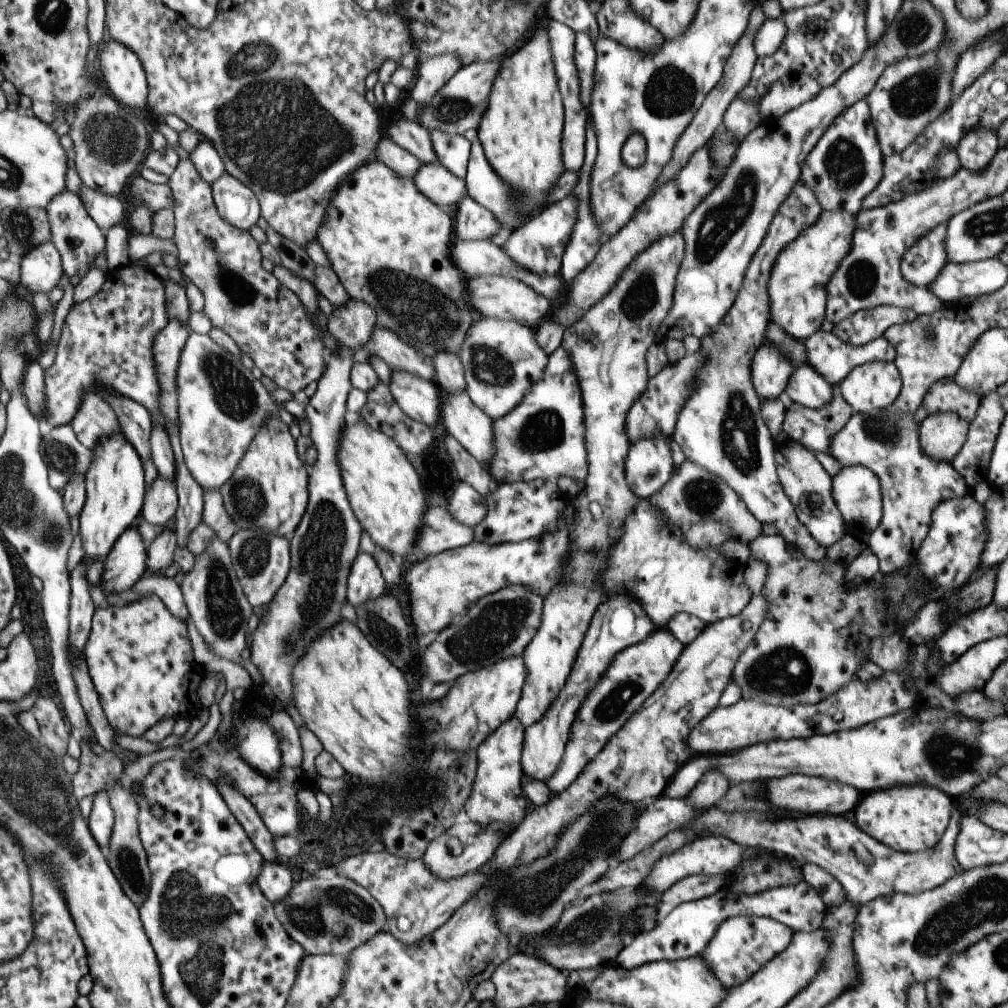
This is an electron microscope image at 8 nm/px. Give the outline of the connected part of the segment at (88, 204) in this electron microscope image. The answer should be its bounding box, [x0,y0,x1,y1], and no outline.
[78,185,124,230]

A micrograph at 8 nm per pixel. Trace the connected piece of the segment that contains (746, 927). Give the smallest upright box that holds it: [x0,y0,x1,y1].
[699,916,792,989]

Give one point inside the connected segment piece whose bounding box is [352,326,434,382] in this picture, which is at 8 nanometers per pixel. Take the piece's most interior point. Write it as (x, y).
(397, 355)

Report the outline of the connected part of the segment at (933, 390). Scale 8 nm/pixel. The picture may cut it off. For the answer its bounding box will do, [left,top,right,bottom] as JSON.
[921,378,980,423]

